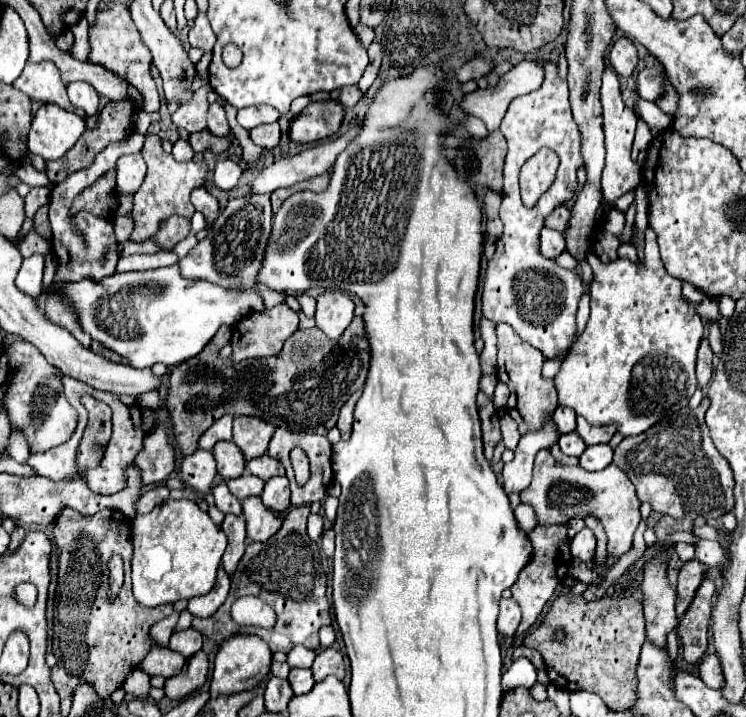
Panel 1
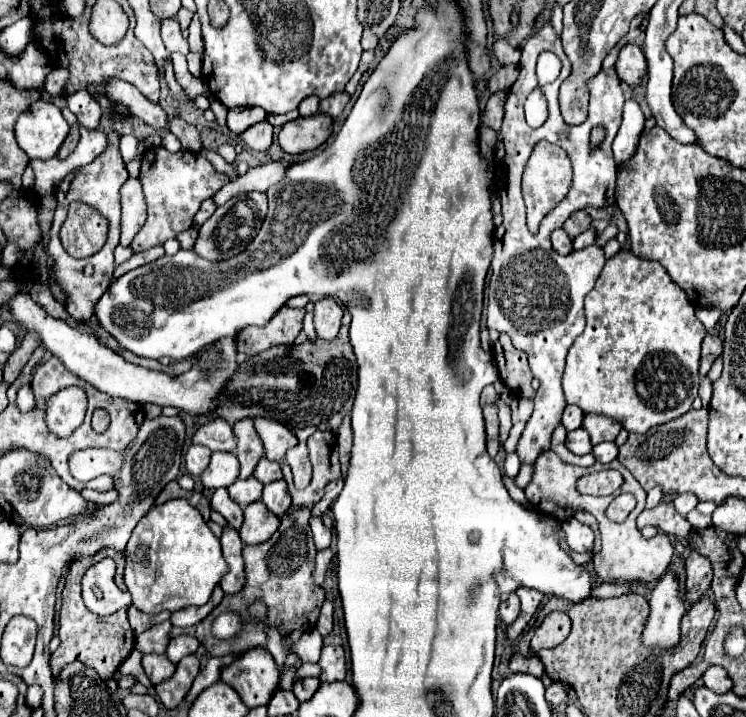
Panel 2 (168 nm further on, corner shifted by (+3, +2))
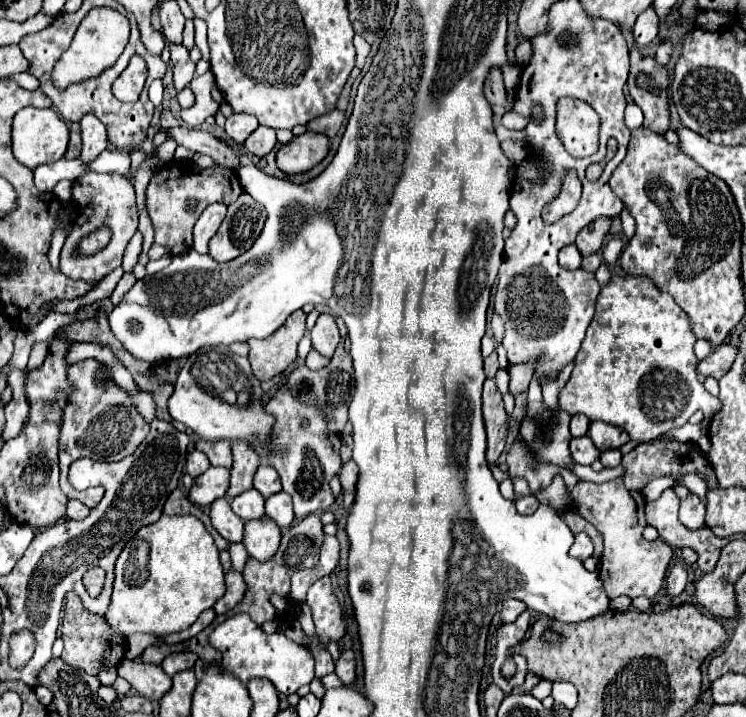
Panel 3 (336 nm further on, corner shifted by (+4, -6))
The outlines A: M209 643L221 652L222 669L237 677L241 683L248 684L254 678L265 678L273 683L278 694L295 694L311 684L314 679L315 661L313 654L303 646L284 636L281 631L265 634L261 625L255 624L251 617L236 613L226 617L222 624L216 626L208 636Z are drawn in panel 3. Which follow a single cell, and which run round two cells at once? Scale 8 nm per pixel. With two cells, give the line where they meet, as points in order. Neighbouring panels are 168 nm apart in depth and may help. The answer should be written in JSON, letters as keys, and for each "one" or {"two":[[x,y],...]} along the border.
{"A":"one"}

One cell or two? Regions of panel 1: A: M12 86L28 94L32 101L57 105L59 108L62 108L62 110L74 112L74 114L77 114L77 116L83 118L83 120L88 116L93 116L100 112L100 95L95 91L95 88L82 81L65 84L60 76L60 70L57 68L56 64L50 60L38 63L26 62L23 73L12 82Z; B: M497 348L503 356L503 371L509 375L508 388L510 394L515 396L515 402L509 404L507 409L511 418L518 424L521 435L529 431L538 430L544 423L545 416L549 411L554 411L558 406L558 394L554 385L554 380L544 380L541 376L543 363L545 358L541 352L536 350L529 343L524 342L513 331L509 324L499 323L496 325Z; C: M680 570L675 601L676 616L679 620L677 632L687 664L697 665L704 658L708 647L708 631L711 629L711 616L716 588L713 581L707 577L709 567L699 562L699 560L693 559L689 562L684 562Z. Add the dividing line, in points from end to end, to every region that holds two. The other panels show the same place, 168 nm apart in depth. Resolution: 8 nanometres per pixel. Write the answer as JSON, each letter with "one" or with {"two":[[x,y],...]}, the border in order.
{"A":{"two":[[66,84],[65,90],[68,99],[87,116]]},"B":"one","C":{"two":[[706,576],[698,586],[686,611],[679,620]]}}

